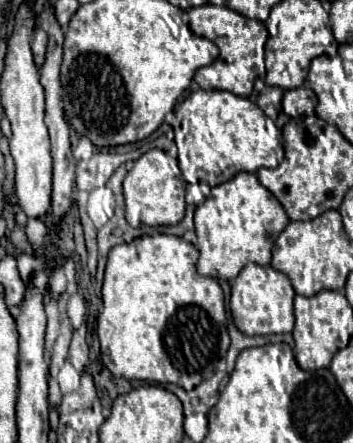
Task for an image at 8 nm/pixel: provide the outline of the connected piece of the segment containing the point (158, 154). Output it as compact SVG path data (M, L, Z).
M151 149L133 161L123 180L123 196L125 216L133 228L137 228L139 224L173 226L185 216L185 184L178 161L169 155L169 149Z

